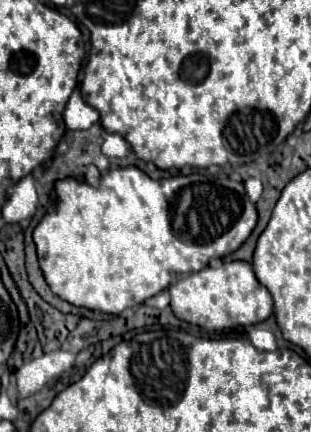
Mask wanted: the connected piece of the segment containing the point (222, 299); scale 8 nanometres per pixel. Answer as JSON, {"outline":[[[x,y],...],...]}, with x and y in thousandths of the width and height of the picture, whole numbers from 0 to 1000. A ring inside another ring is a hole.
{"outline":[[[778,602],[727,606],[701,620],[650,620],[637,630],[611,630],[547,662],[547,713],[566,736],[669,759],[669,764],[727,764],[752,755],[804,755],[855,741],[881,699],[868,676],[823,648],[810,616]]]}

